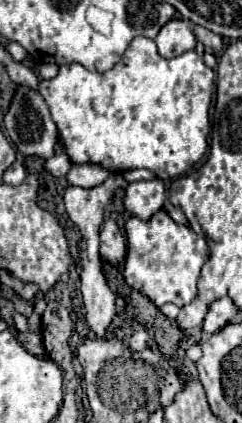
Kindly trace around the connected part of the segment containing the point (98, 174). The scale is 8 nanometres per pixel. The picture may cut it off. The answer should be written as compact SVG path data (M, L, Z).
M71 165L67 173L67 181L70 185L79 185L83 189L93 189L95 185L101 185L109 177L109 171L105 171L99 165Z

